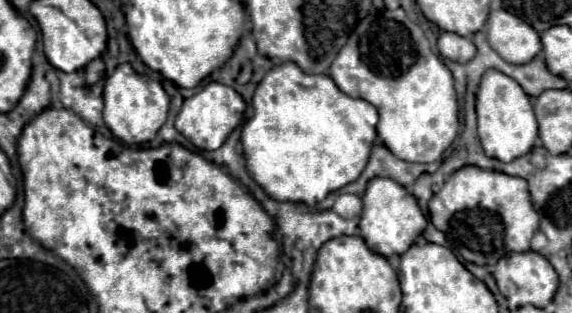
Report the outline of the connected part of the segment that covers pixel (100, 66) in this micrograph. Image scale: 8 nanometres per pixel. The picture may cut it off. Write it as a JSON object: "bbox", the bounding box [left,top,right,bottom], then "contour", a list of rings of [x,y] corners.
{"bbox":[83,58,105,86],"contour":[[[97,58],[97,60],[89,62],[89,66],[85,66],[83,74],[85,74],[85,80],[87,80],[87,84],[89,84],[89,86],[97,84],[97,82],[105,76],[105,64],[103,64],[103,60],[101,60],[101,58]]]}

